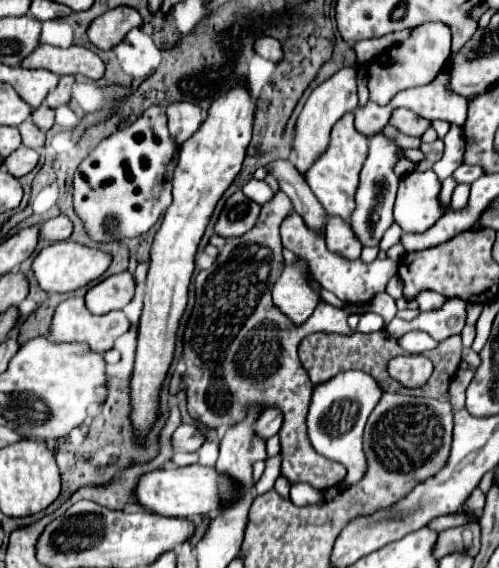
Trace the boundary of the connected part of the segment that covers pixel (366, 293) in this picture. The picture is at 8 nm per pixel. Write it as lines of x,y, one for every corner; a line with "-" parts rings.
296,212
288,214
286,220
280,226
280,236
282,236
282,244
286,250
294,252
298,258
306,260
310,274
314,276
314,280
318,280
326,290
330,290
332,294
336,294
340,300
344,300
346,304
354,304
354,306
366,306
372,302
372,298
380,292
386,292
386,284
390,282
392,276
398,274
398,266
396,262
392,262
390,258
376,258
372,264
364,264
362,260
340,260
340,256
334,256
332,252
328,252
326,248
326,232
324,230
312,230
306,226
306,222
302,220
302,216
298,216

